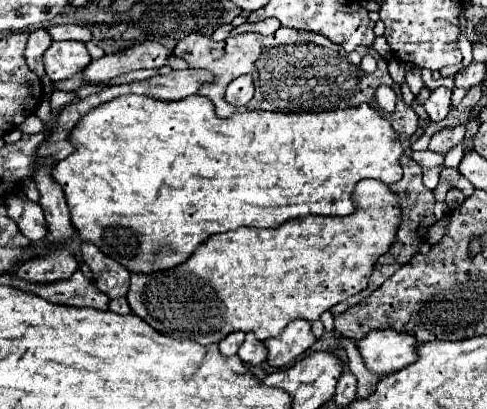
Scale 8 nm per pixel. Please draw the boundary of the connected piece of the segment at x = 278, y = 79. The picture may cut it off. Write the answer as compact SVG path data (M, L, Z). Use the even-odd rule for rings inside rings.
M280 27L274 35L264 37L260 33L240 33L230 35L226 41L214 41L212 37L190 33L184 37L176 49L176 57L182 57L190 63L190 69L208 69L216 75L216 83L208 87L200 87L200 95L208 97L214 103L216 115L226 119L232 113L242 109L234 109L226 103L224 91L230 81L234 81L242 73L250 73L256 85L254 99L246 105L246 109L262 109L262 111L280 111L280 113L302 113L302 111L332 111L332 109L346 109L356 107L360 103L376 105L374 91L378 85L390 85L398 99L396 109L390 113L388 121L400 133L402 141L408 141L418 129L418 115L412 107L402 101L400 85L394 83L388 75L386 61L376 55L378 71L368 75L360 69L362 51L346 53L340 45L332 43L328 37L312 33L312 31L296 31L290 27Z

